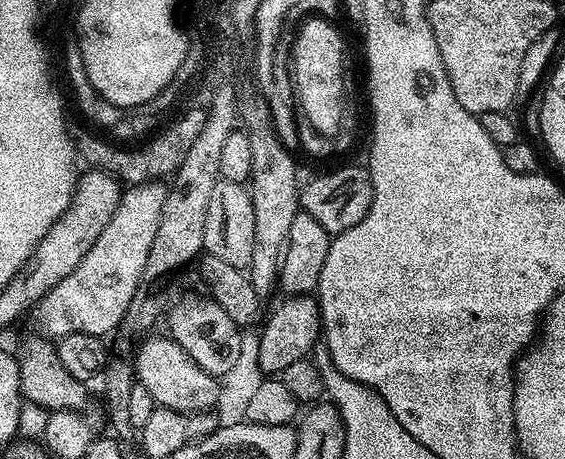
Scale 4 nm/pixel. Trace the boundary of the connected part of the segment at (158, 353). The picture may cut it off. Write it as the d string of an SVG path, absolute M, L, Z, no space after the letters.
M151 334L143 338L137 345L137 355L134 358L135 376L137 382L148 389L155 404L179 411L182 415L206 413L217 405L220 395L220 383L215 376L208 374L180 345L165 334Z

